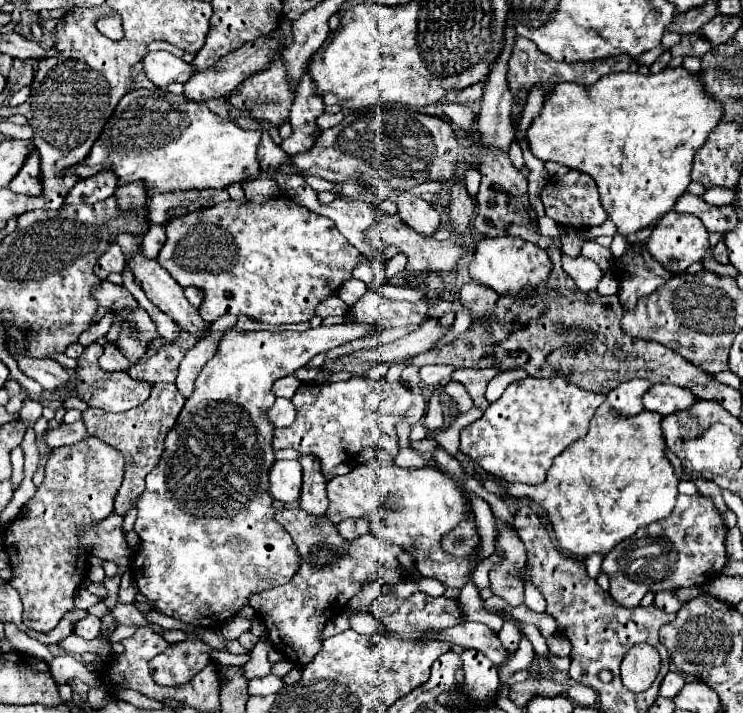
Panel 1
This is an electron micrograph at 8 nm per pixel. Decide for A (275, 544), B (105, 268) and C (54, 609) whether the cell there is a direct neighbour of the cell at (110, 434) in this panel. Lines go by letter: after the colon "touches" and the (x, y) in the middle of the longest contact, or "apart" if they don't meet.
A: touches (161, 453)
B: apart
C: touches (124, 464)

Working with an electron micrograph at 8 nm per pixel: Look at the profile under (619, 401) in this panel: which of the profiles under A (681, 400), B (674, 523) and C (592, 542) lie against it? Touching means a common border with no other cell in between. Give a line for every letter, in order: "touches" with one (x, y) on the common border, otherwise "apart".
A: touches (643, 395)
B: apart
C: touches (619, 413)

